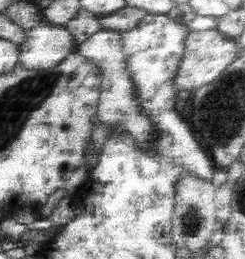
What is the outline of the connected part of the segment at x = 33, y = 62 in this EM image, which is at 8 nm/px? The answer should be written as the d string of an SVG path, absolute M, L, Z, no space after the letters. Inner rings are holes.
M38 22L24 30L22 43L17 45L20 65L26 70L48 69L58 65L72 53L72 36L65 27Z

